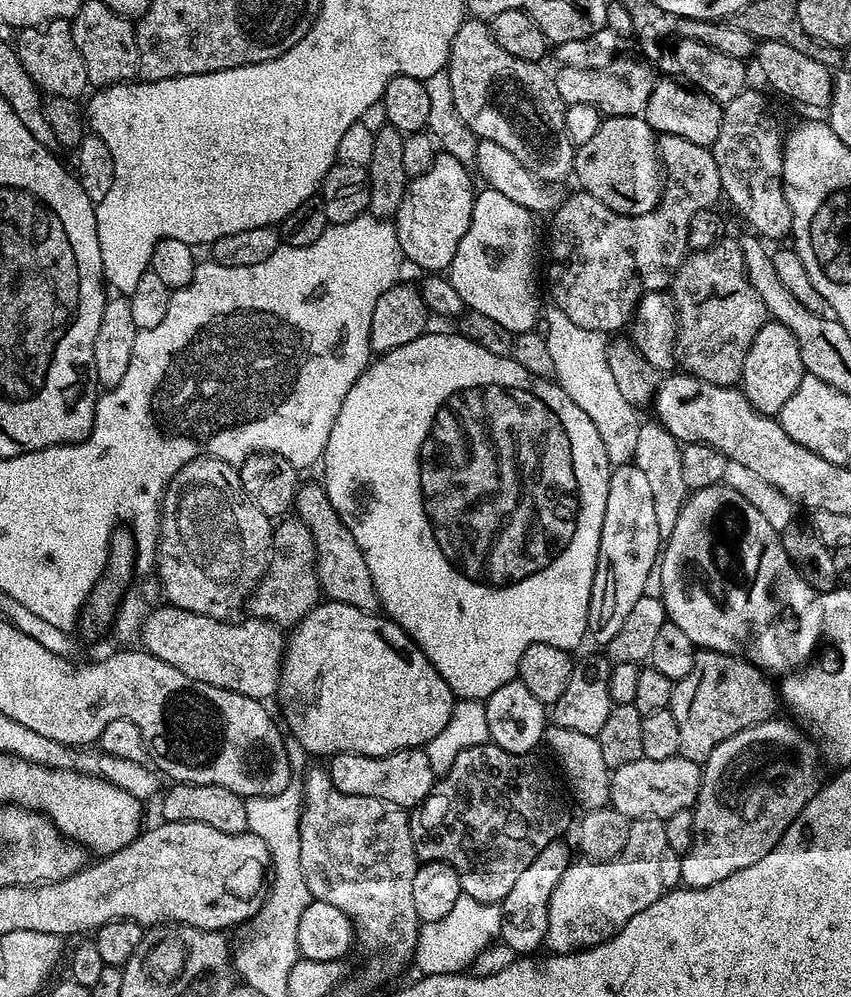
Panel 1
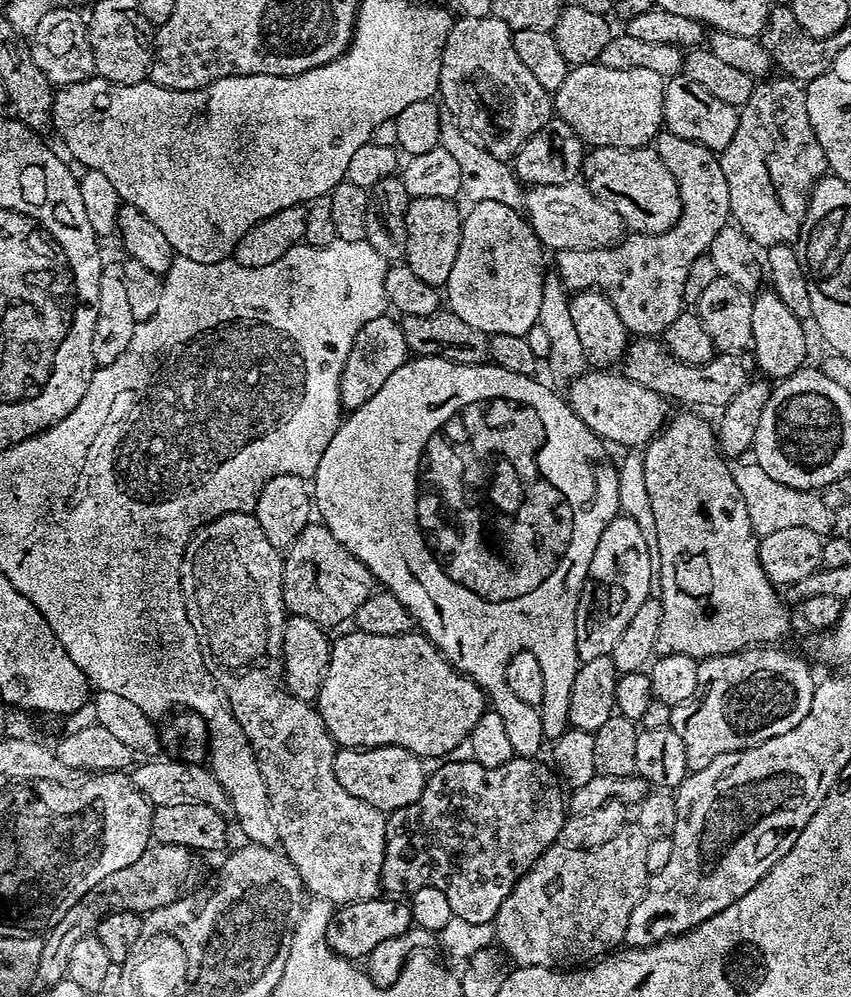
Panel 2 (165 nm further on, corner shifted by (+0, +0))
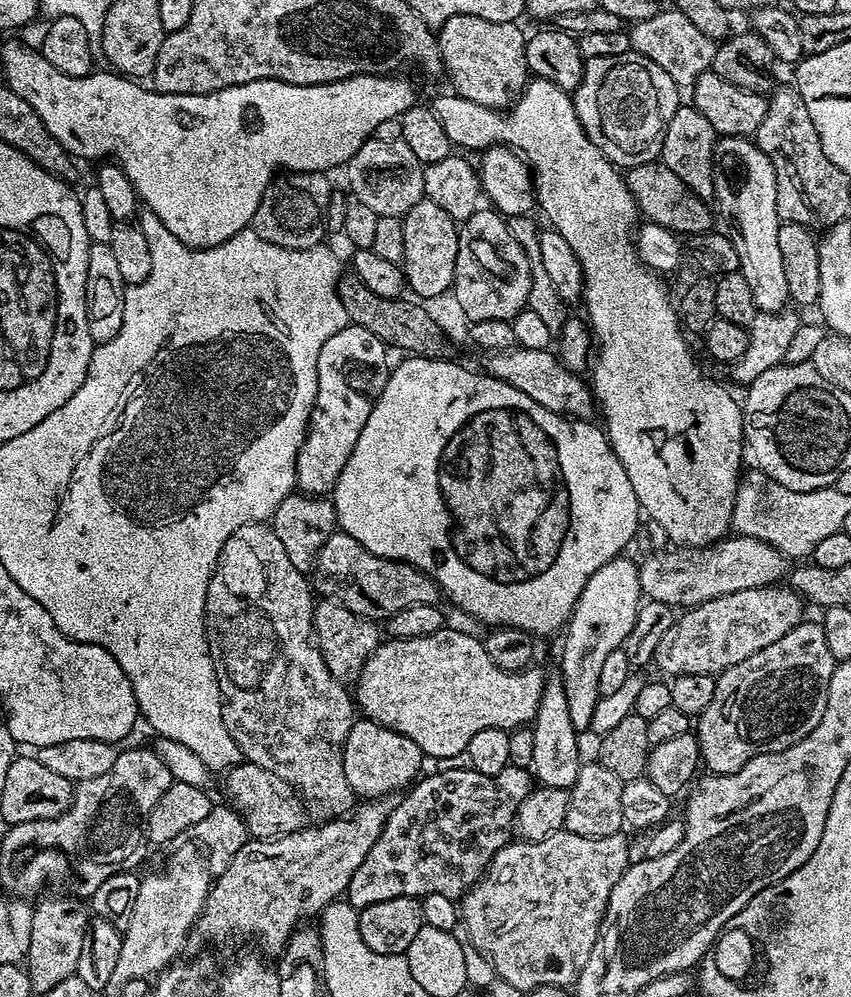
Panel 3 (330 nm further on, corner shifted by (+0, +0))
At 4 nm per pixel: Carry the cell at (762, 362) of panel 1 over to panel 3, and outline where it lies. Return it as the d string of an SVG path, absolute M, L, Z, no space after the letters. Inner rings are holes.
M721 136L716 141L712 155L712 173L714 174L714 208L722 219L728 223L726 234L738 250L738 262L742 278L750 285L750 294L761 312L783 312L789 303L786 290L786 274L782 267L782 253L778 247L778 230L781 226L778 214L778 186L774 166L766 154L756 145L755 139L746 136Z

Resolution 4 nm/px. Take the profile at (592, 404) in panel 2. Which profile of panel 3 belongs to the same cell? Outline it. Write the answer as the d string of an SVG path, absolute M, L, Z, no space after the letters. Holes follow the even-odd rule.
M517 346L511 352L493 352L487 360L486 371L489 376L514 386L514 390L522 390L522 394L534 398L538 406L546 406L546 410L569 418L588 418L594 412L594 397L589 381L581 373L570 371L555 351Z

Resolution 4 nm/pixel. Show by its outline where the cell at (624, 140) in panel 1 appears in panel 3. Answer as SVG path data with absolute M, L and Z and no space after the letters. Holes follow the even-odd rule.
M653 162L627 169L626 179L630 194L636 200L639 215L647 218L651 223L669 228L671 232L683 234L685 237L688 235L688 238L707 233L713 227L713 209L701 200L694 190L690 190L690 186L686 186L686 182L682 182L682 178L678 178L678 174L674 174L674 170L670 170L663 162Z

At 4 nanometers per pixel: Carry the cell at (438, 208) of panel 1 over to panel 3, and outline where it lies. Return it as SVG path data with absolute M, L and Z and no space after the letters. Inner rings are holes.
M427 198L416 203L402 218L402 234L406 238L404 255L404 279L413 297L429 302L435 296L451 289L456 283L456 263L458 262L458 221L450 218L442 206Z

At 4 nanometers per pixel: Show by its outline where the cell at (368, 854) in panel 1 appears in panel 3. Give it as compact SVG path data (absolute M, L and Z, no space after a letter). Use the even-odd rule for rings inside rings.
M264 522L247 524L234 530L234 534L230 534L230 538L226 538L226 542L222 546L220 557L216 563L216 571L212 573L208 583L206 606L204 607L204 631L208 634L208 646L212 661L216 663L216 677L221 697L224 699L222 707L226 730L234 738L234 742L238 742L241 757L247 763L262 766L262 770L266 770L276 779L283 780L293 793L303 797L306 801L307 811L311 815L313 812L316 816L324 816L320 818L339 818L347 816L358 800L356 793L346 782L346 770L344 769L344 743L346 742L346 734L350 734L350 726L354 719L354 713L352 713L352 708L354 712L354 696L345 685L339 684L330 674L330 670L320 653L320 647L316 645L312 635L313 607L313 589L310 587L305 573L299 572L294 566L294 562L290 562L290 557L286 554L286 546L282 546L282 542L278 542L278 534L274 534L274 530Z

